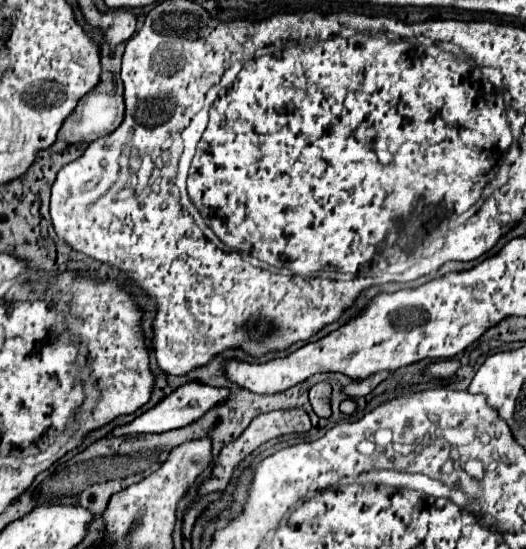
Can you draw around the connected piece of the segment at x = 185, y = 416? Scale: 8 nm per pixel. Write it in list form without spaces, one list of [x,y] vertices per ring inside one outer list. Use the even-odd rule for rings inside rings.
[[[188,382],[188,384],[180,386],[178,390],[174,390],[170,396],[166,396],[152,410],[148,410],[142,416],[138,416],[134,422],[130,422],[130,424],[126,424],[122,428],[116,428],[114,436],[120,436],[120,434],[142,434],[142,432],[160,434],[160,432],[168,432],[168,430],[174,430],[174,428],[184,428],[186,424],[192,424],[194,420],[200,420],[210,408],[226,402],[230,398],[230,394],[232,392],[228,388],[212,388],[212,386],[206,386],[206,384],[200,384],[200,382]]]

